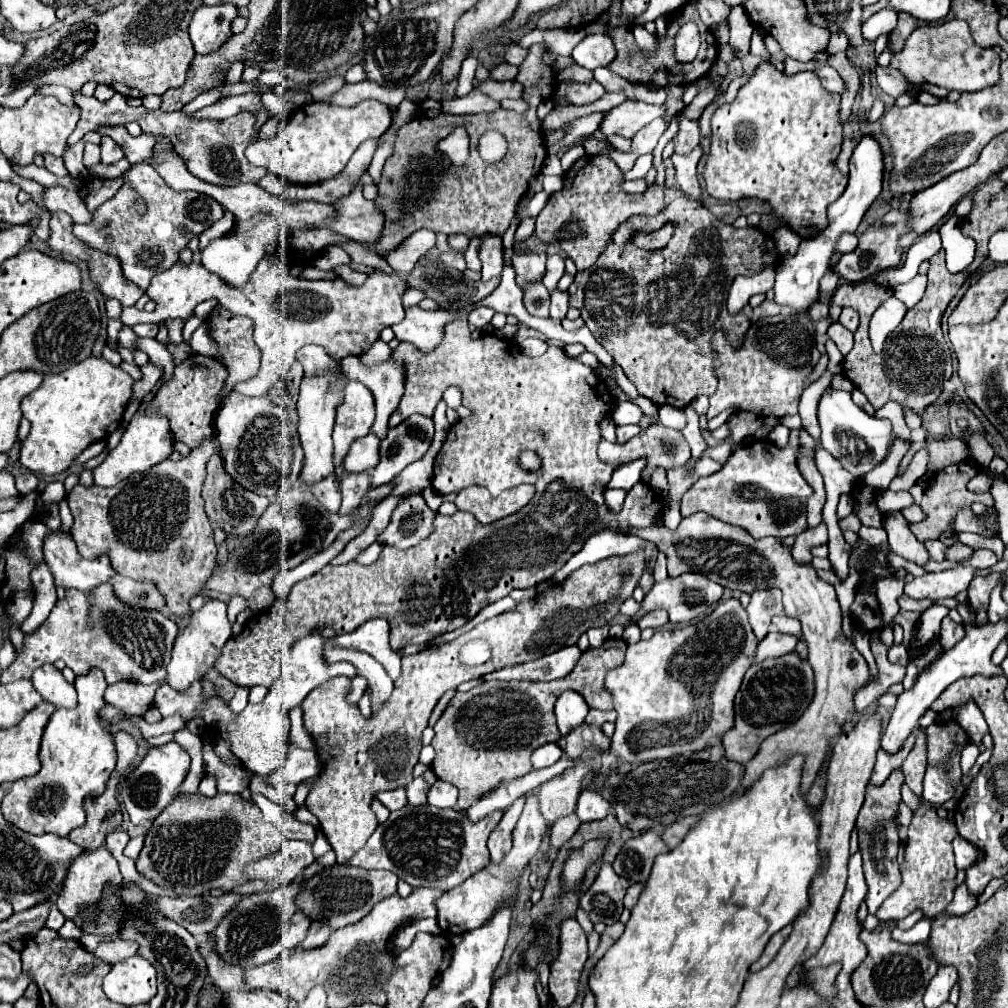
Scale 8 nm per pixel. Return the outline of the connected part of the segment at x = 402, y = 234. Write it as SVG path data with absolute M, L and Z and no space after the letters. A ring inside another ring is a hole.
M534 44L528 48L528 56L518 66L516 82L522 84L522 98L528 104L524 114L514 110L494 110L474 116L452 116L442 112L436 118L420 114L400 128L394 154L386 160L380 182L376 184L378 196L374 204L384 214L384 230L380 232L380 238L366 244L366 248L374 250L380 258L386 258L388 252L396 250L400 242L420 228L432 228L446 236L462 232L468 238L484 234L502 236L508 230L522 194L528 192L528 180L540 174L546 160L546 140L536 108L540 102L550 100L558 86L556 70L542 60L546 52L544 44ZM456 126L464 126L470 136L470 158L464 166L452 166L444 154L436 154L436 144ZM490 130L504 134L508 142L506 156L496 164L486 164L478 154L480 136Z

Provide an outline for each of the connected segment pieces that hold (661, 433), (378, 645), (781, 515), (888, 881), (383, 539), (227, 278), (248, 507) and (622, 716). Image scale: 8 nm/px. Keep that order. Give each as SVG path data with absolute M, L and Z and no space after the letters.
M652 424L644 430L640 430L638 436L634 436L632 440L628 440L626 444L608 444L606 440L602 440L600 444L600 450L598 450L598 456L600 460L604 462L610 462L614 466L620 466L624 462L630 462L634 458L648 458L648 466L646 470L642 472L642 480L648 482L650 478L650 472L654 466L664 466L664 468L672 468L672 466L684 466L688 462L688 444L686 440L682 438L682 434L678 434L678 430L672 430L672 428L666 428L662 424Z
M370 620L368 624L362 624L354 632L336 636L336 646L346 646L348 650L367 652L386 668L388 676L394 680L398 674L402 674L401 658L388 644L390 626L386 620Z
M798 430L790 432L790 444L780 450L770 440L756 440L736 450L722 470L698 478L682 496L680 512L690 516L694 512L706 512L722 522L744 528L752 538L766 536L786 538L796 536L808 528L806 500L812 496L810 484L804 480L796 466Z
M900 768L900 770L894 770L882 786L868 784L866 800L864 800L858 820L856 820L860 854L864 860L864 876L866 876L866 884L868 884L866 904L868 904L870 914L874 914L878 910L878 906L900 886L900 870L898 870L898 862L896 862L896 854L898 854L898 846L900 846L900 836L896 832L896 810L902 802L900 790L902 790L904 780L906 778Z
M412 494L408 498L402 498L392 512L390 524L378 536L378 542L394 548L416 546L422 538L430 534L432 518L434 512L428 508L422 494Z
M264 218L254 230L250 230L248 234L228 234L224 238L218 238L214 242L210 242L208 248L202 250L202 264L206 266L206 270L218 274L224 282L228 282L230 286L236 288L244 288L248 284L248 276L252 276L252 270L256 270L258 262L264 256L264 246L272 240L274 236L274 228L278 226L278 218Z
M218 452L208 462L208 476L206 476L206 482L202 488L202 498L206 502L206 514L208 514L210 522L218 524L218 528L222 528L226 534L236 536L236 538L246 538L248 534L252 534L252 530L256 530L256 522L260 520L260 514L264 514L264 510L270 506L268 498L240 488L224 472Z
M738 598L724 600L698 624L676 630L656 630L650 640L640 640L638 644L628 646L624 664L606 676L606 688L610 690L618 712L610 752L618 758L618 762L642 764L648 760L698 752L712 736L722 736L734 726L734 694L752 664L756 646L758 640L754 638L746 610Z

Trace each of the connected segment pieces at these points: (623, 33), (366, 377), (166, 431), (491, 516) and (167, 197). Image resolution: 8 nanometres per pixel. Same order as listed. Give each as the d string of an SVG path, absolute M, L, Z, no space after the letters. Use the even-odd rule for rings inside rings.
M616 28L610 32L610 38L616 46L616 58L606 68L628 82L644 84L644 56L638 50L630 28Z
M347 356L340 361L344 374L350 380L362 382L372 390L376 400L376 420L372 424L372 432L384 440L388 430L388 418L400 404L404 394L404 370L398 362L386 360L374 368L364 368L358 356Z
M136 412L130 420L120 444L108 454L108 458L94 470L94 484L98 486L116 486L120 480L128 478L134 472L144 472L160 462L164 462L174 452L174 438L168 426L168 420L158 414Z
M520 484L504 490L500 496L492 496L484 486L468 486L460 490L454 498L458 510L466 510L476 516L478 522L490 524L518 512L534 496L532 484Z
M152 162L134 164L122 178L124 184L120 186L118 194L106 200L94 212L94 220L90 224L74 224L73 233L90 247L116 256L122 264L124 276L146 290L148 282L156 274L170 270L176 264L178 254L188 246L190 238L194 234L200 236L206 228L218 222L226 210L206 194L176 192L168 188ZM138 198L146 204L144 214L138 214L135 210Z

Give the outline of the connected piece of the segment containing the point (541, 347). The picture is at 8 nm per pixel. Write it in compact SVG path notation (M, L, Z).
M526 339L520 344L523 354L530 357L538 357L546 352L548 345L540 339Z

